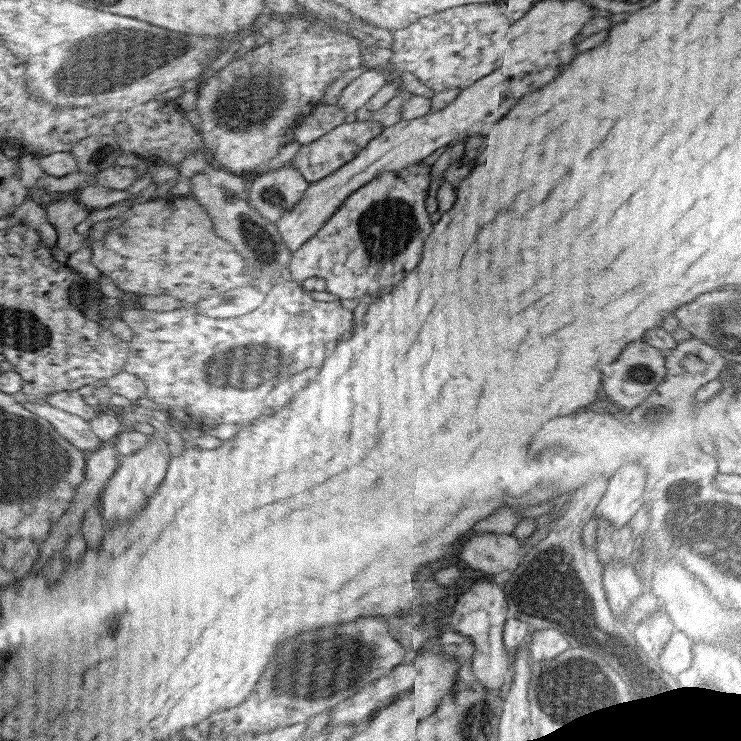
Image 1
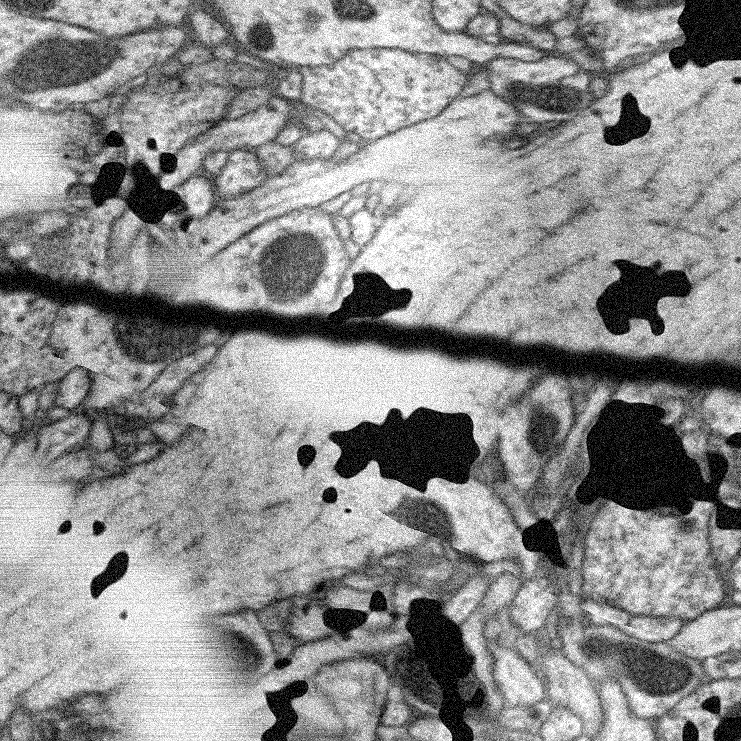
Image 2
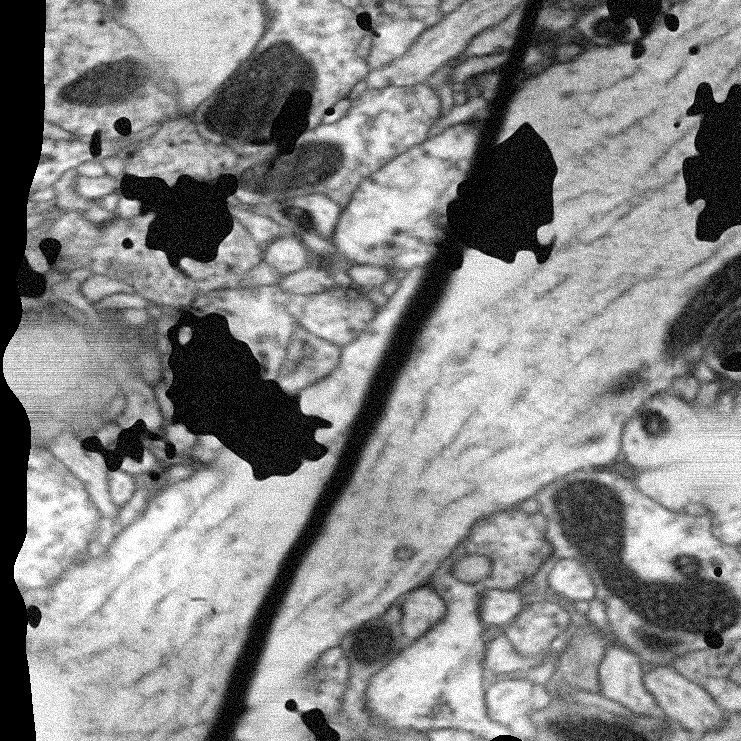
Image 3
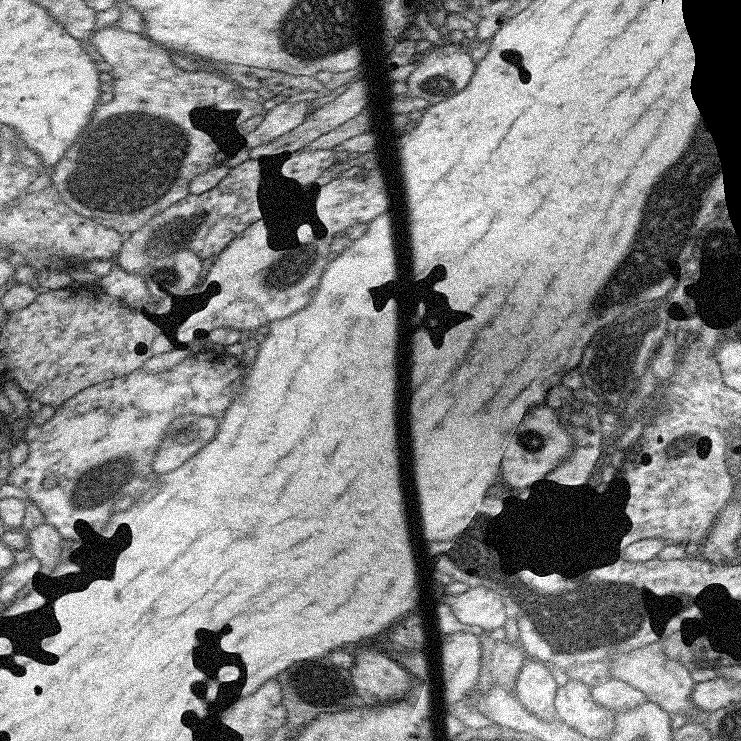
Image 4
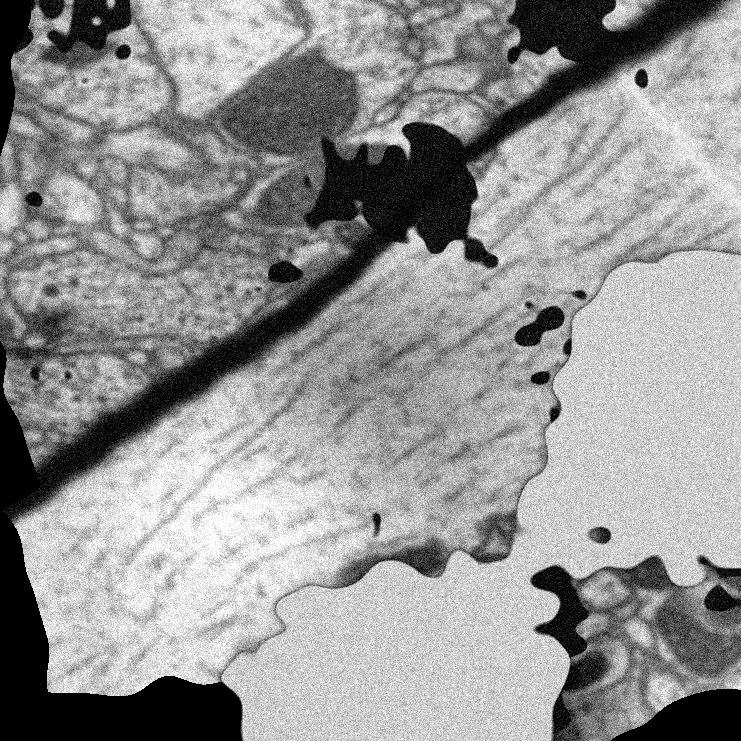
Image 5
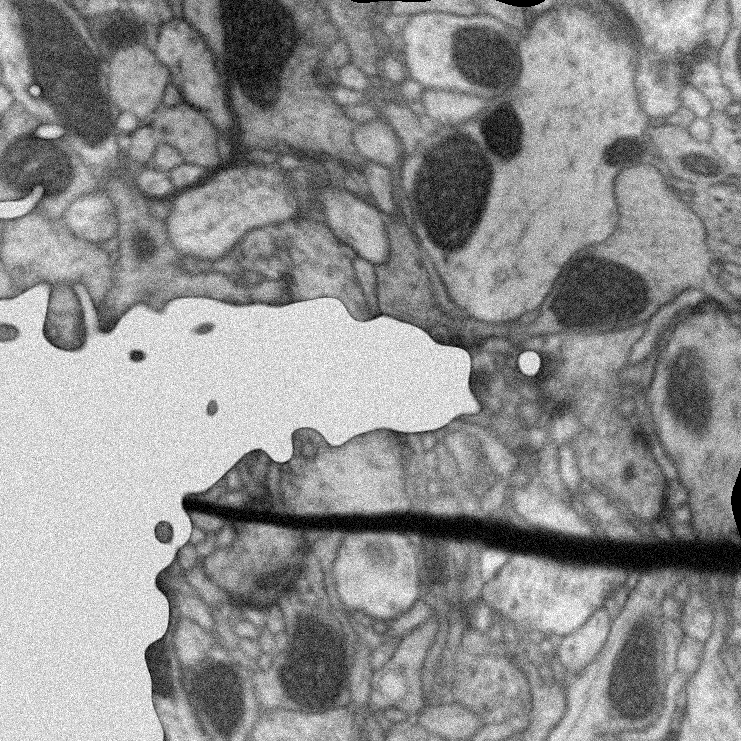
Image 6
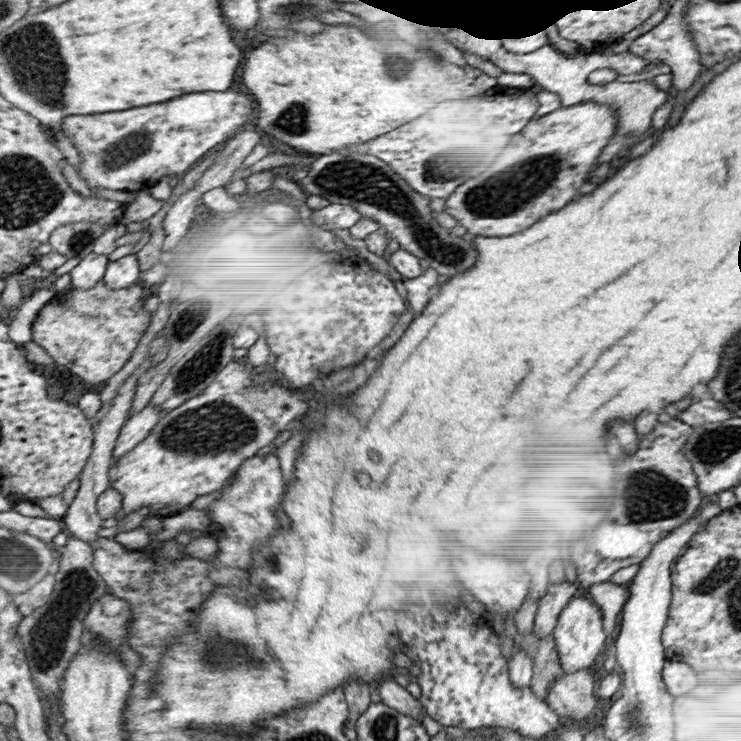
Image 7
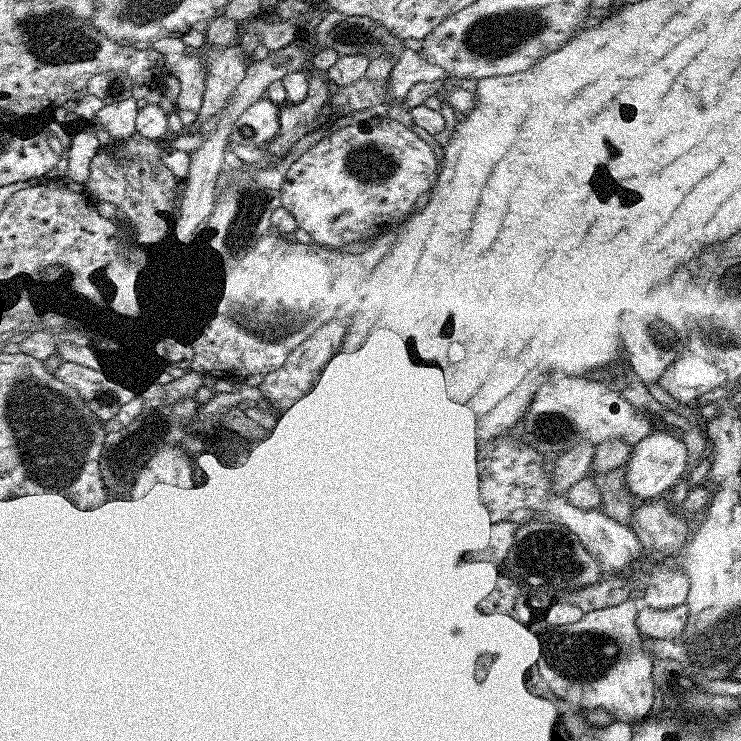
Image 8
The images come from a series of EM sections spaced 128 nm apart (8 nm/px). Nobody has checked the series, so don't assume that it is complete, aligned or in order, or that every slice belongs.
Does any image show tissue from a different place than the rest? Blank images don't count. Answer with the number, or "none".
6

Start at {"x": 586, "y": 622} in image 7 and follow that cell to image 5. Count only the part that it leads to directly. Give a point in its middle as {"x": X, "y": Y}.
{"x": 604, "y": 589}

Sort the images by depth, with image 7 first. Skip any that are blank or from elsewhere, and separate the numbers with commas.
7, 8, 2, 1, 4, 3, 5

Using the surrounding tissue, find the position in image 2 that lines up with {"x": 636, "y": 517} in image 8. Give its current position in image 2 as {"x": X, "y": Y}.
{"x": 532, "y": 639}

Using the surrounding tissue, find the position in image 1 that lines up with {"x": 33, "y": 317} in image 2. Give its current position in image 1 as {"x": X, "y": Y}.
{"x": 107, "y": 352}

